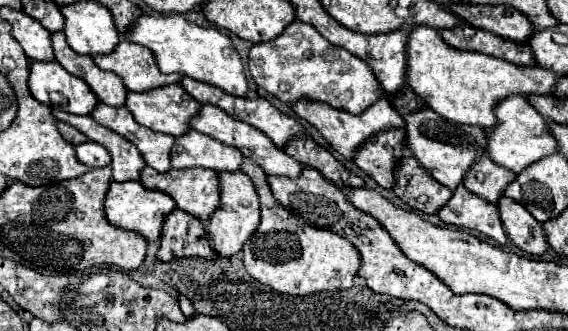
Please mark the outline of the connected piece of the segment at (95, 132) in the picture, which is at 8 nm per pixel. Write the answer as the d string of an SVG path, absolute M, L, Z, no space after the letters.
M54 111L54 117L60 121L66 121L80 129L88 139L104 145L110 155L112 155L112 179L114 181L140 181L140 173L146 167L144 157L136 149L134 143L128 143L122 135L114 133L108 127L102 127L96 123L92 117L82 117L82 115L72 115L72 113L60 113Z

